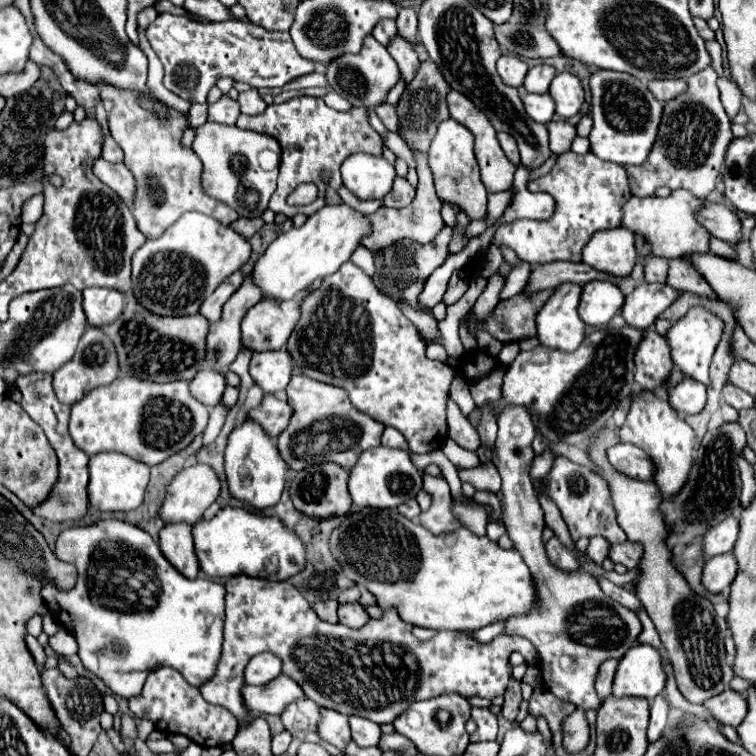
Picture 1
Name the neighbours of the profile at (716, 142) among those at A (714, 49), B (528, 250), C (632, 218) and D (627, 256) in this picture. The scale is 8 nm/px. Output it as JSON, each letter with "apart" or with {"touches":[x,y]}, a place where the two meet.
{"A":{"touches":[715,71]},"B":{"touches":[628,181]},"C":{"touches":[688,190]},"D":"apart"}

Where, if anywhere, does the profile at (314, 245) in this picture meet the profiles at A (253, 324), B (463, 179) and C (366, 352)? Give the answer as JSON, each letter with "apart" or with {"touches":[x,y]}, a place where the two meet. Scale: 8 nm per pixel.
{"A":{"touches":[286,299]},"B":"apart","C":{"touches":[336,270]}}

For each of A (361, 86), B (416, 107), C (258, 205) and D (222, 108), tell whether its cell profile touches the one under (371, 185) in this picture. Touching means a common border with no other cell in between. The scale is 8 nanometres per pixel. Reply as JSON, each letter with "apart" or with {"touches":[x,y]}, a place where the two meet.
{"A":"apart","B":"apart","C":"apart","D":"apart"}

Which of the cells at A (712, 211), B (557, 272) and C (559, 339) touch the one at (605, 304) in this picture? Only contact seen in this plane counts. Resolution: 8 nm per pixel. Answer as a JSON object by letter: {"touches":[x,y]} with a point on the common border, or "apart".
{"A":"apart","B":{"touches":[603,280]},"C":{"touches":[578,306]}}

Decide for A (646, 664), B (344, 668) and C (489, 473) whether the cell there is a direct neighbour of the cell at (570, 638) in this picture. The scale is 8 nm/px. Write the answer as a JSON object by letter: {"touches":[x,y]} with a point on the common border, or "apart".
{"A":{"touches":[627,651]},"B":{"touches":[527,640]},"C":{"touches":[499,475]}}

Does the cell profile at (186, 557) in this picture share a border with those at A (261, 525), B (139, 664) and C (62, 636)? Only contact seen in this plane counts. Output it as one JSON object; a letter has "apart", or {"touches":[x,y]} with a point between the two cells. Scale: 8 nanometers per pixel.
{"A":{"touches":[195,551]},"B":{"touches":[173,565]},"C":"apart"}

